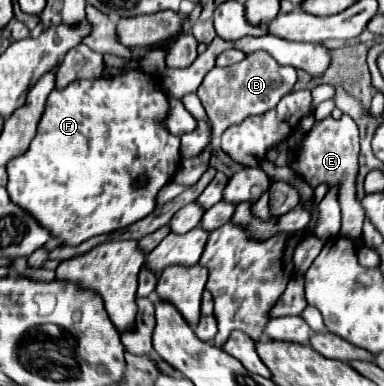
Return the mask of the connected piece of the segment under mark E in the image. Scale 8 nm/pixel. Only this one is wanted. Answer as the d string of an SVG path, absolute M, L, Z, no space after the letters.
M342 115L340 119L326 117L316 121L314 127L306 133L300 143L300 151L294 155L290 169L300 175L312 189L320 183L328 187L338 187L338 203L342 209L342 226L339 234L344 237L360 237L364 223L364 207L356 197L356 175L358 175L358 155L360 155L360 135L358 125L350 115Z

